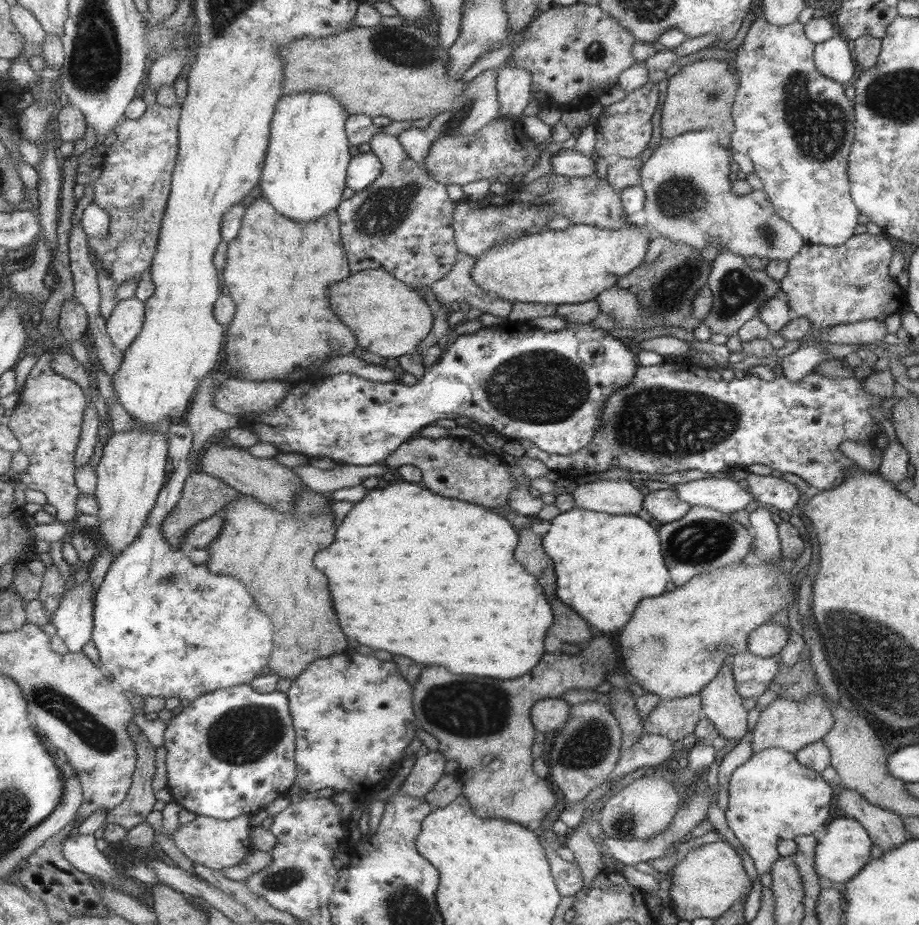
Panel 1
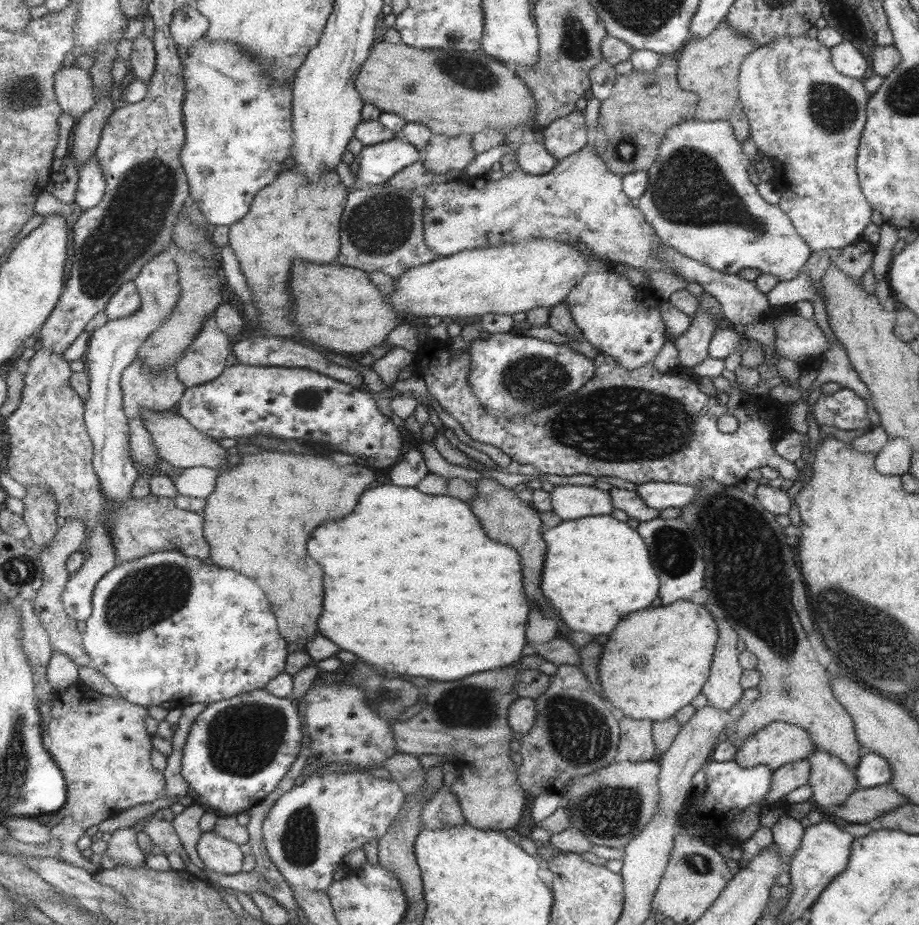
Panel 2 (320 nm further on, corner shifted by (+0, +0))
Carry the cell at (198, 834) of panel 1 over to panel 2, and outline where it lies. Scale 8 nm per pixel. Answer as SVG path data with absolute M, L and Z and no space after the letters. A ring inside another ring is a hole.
M216 832L201 834L197 852L202 862L211 870L221 874L239 874L243 871L245 854L240 844Z

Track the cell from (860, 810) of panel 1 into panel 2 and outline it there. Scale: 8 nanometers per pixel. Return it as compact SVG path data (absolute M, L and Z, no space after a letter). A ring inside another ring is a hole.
M815 748L805 759L809 765L806 784L811 788L811 800L825 811L841 806L859 788L854 770L829 751Z

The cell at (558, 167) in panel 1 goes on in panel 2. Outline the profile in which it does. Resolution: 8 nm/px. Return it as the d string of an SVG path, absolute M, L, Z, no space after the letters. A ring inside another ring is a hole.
M537 141L533 143L521 143L515 150L517 168L525 174L547 174L550 168L557 162L545 147Z

